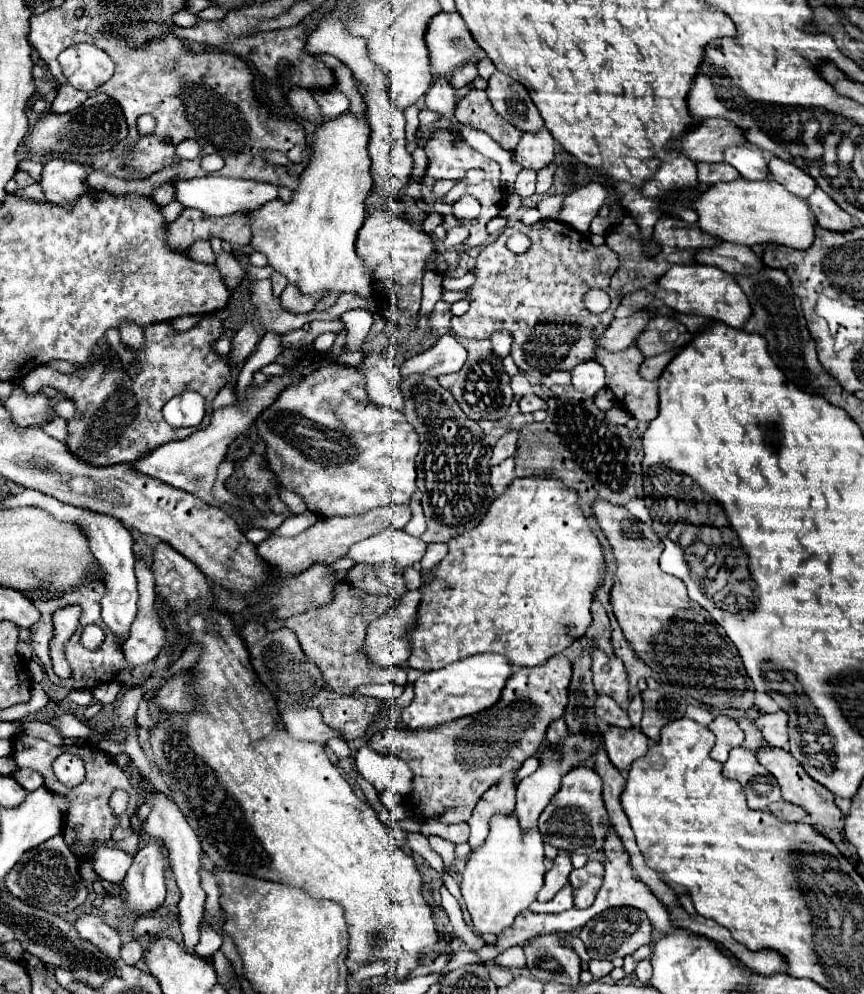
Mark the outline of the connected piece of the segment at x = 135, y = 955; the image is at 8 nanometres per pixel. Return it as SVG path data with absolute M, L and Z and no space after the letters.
M131 940L131 942L123 944L123 948L121 948L121 958L125 960L125 964L135 966L135 964L141 960L141 956L143 956L143 946L141 946L141 942Z

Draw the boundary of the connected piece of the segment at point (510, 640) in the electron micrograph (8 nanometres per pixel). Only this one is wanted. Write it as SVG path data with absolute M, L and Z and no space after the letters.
M529 476L529 478L513 480L505 492L491 502L491 506L487 508L487 514L483 516L483 520L475 528L471 528L471 530L467 530L467 532L459 534L459 536L453 536L447 542L447 546L449 546L449 554L437 566L431 568L433 578L423 582L421 588L419 588L421 604L417 608L417 620L405 632L405 640L411 646L411 654L407 658L409 668L419 670L419 672L429 672L429 670L443 668L447 664L453 664L457 660L463 660L467 656L481 654L481 652L501 654L501 656L505 656L509 660L509 664L513 668L533 668L533 666L539 666L539 664L547 662L551 656L563 652L573 640L581 638L585 634L587 626L591 624L589 606L591 606L591 600L593 600L593 592L597 590L597 586L601 582L601 572L603 572L605 558L603 558L599 540L593 536L589 524L585 522L583 512L577 508L577 494L573 494L571 488L565 488L559 480L541 478L541 476Z

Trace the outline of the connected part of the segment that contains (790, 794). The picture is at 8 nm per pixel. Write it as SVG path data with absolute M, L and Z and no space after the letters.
M765 746L765 748L759 748L755 750L755 756L759 760L759 764L763 764L779 782L781 786L781 794L783 794L783 800L791 802L791 804L797 804L801 808L805 808L811 816L811 826L815 826L817 830L821 830L821 834L827 834L831 840L833 840L833 826L843 826L843 812L837 808L835 804L835 796L821 784L817 784L805 770L803 766L791 756L791 752L783 750L783 748L771 748L771 746Z

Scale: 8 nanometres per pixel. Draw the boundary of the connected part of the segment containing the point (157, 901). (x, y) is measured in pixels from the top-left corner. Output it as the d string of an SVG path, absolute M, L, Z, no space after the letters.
M151 840L133 856L133 868L129 868L123 886L131 914L147 914L163 904L167 862L167 848L159 840Z

